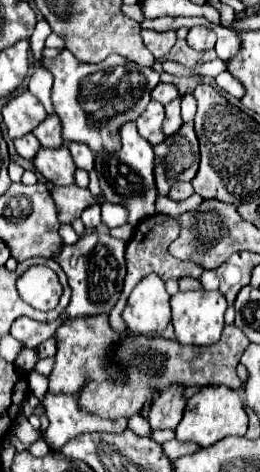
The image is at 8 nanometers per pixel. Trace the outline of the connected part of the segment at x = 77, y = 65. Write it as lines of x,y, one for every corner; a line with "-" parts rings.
63,49
57,59
45,59
45,65
55,77
51,101
57,117
61,119
63,139
85,143
91,151
115,151
119,147
117,131
121,123
135,121
141,111
145,111
151,91
159,83
159,73
155,69
141,69
141,65
115,53
101,63
83,63
75,59
69,49

